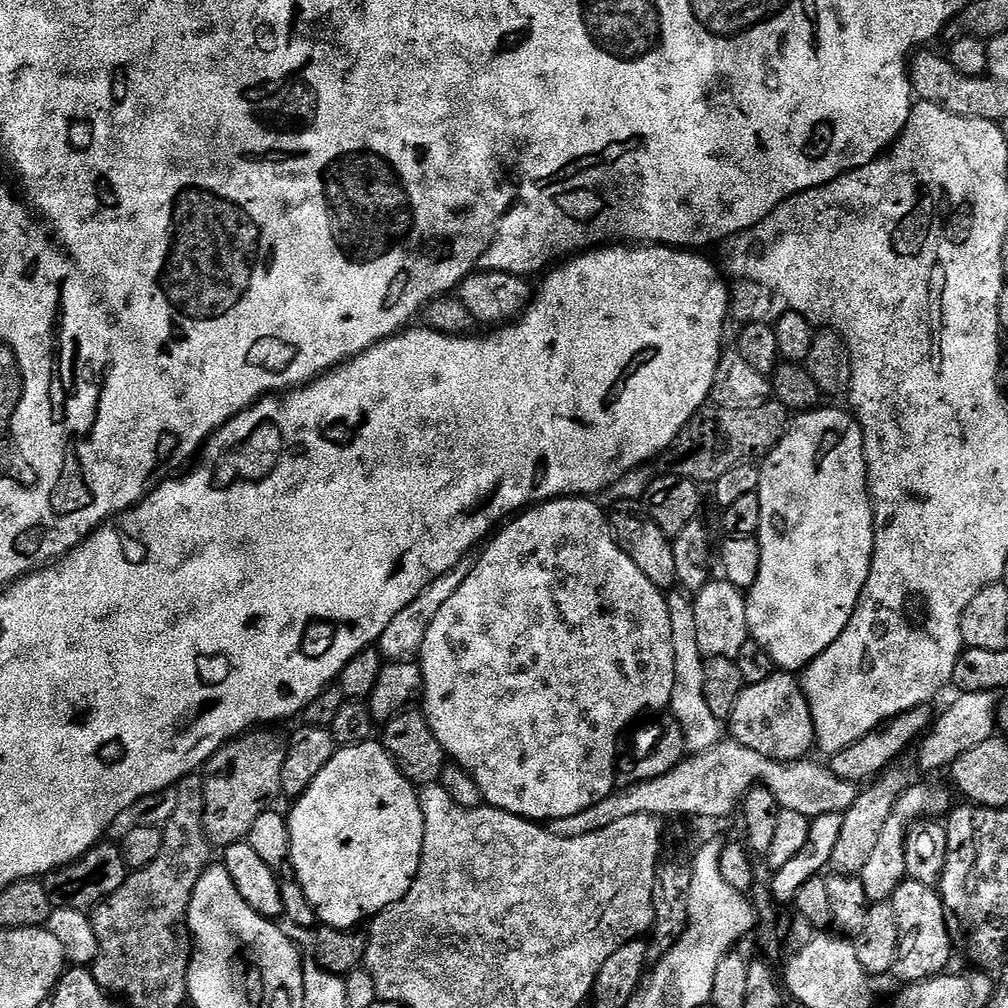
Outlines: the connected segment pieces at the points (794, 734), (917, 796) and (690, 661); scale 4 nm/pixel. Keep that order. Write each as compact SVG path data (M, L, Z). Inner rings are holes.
M777 670L766 682L758 682L744 687L738 694L738 702L734 702L734 710L729 714L726 728L730 731L731 739L737 740L746 750L754 750L754 754L762 754L777 762L803 760L814 748L816 731L812 725L812 715L808 701L804 698L801 681L787 670Z
M913 783L901 794L890 818L886 818L886 826L882 826L882 834L878 834L878 843L874 845L874 850L870 850L870 858L866 858L866 866L858 873L869 901L891 901L896 887L906 879L904 841L908 826L920 820L947 817L949 812L948 796L940 788L927 788L924 784Z
M672 590L667 593L670 610L670 630L674 642L674 694L670 705L670 715L682 726L682 734L686 740L688 752L695 754L704 752L719 744L722 739L722 721L714 718L710 706L706 706L706 698L702 690L702 674L704 673L703 656L698 650L698 630L694 623L694 603L683 591Z

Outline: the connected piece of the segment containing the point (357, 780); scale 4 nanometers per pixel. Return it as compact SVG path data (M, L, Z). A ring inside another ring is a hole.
M370 739L365 744L337 750L293 804L292 813L286 816L288 860L296 875L295 883L306 894L321 925L355 929L355 924L363 925L408 893L420 869L424 819L417 789L398 770L383 743Z

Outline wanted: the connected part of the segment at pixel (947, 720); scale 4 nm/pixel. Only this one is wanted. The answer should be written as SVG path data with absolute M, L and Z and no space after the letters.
M964 690L960 697L945 710L935 717L934 723L926 735L919 741L920 768L924 772L936 772L939 768L951 769L954 761L962 754L974 750L981 742L986 742L997 731L996 710L998 696L992 692L972 692Z

